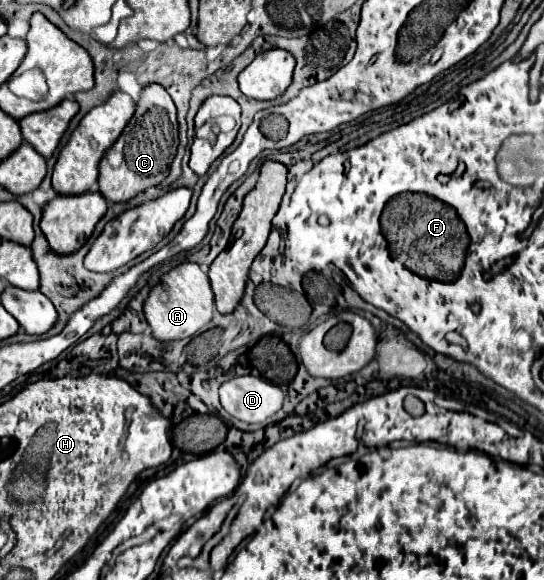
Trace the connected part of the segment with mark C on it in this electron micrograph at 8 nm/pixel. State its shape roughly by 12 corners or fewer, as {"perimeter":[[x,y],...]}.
{"perimeter":[[142,91],[100,161],[100,193],[124,203],[160,185],[178,149],[176,107]]}

